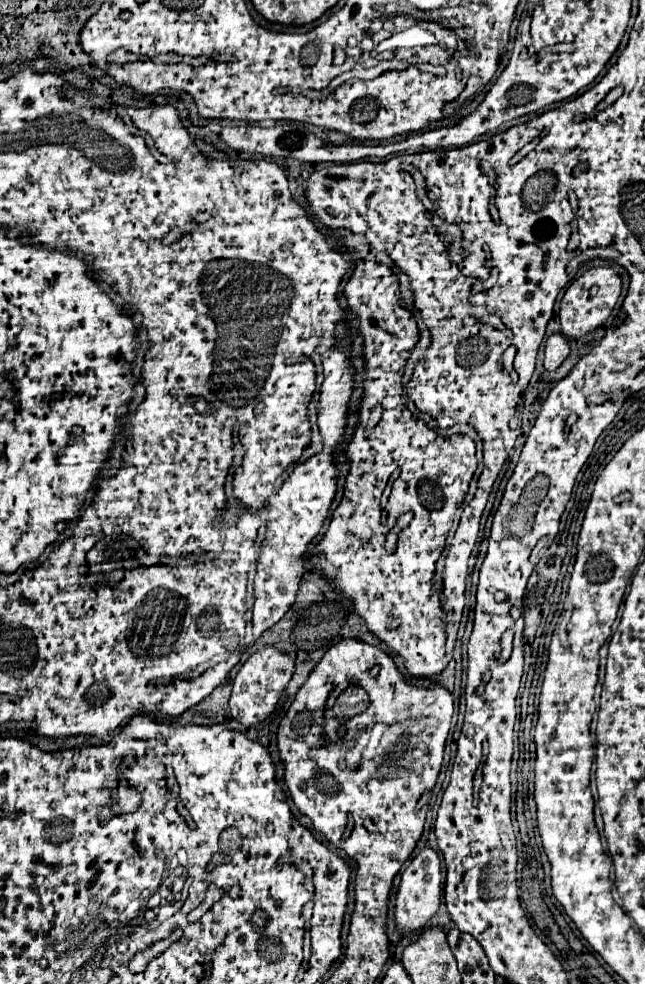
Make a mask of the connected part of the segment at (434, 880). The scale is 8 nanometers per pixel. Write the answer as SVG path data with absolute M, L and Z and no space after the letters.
M425 847L401 875L401 885L395 901L395 921L401 923L401 931L421 931L425 923L437 913L442 902L442 879L439 855L431 847Z

